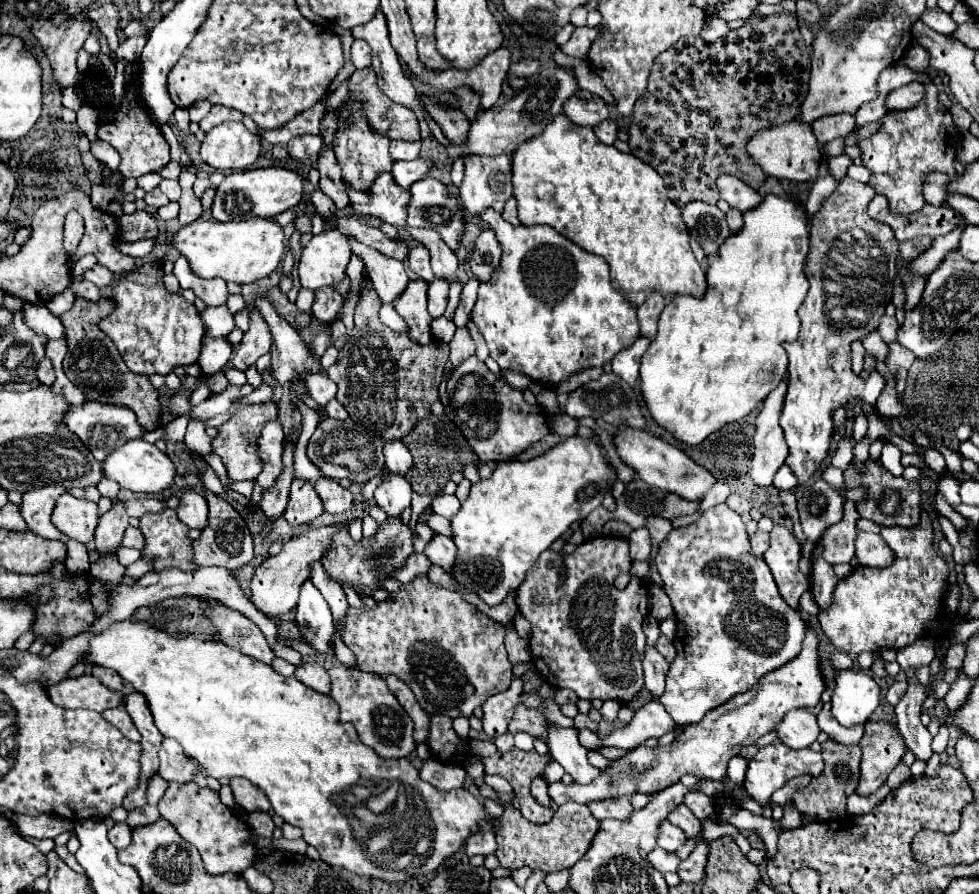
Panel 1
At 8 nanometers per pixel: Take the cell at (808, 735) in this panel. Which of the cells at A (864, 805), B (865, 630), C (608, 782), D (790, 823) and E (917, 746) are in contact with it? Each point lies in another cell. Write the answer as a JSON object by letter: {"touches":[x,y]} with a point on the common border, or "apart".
{"A":"apart","B":"apart","C":{"touches":[789,711]},"D":"apart","E":"apart"}

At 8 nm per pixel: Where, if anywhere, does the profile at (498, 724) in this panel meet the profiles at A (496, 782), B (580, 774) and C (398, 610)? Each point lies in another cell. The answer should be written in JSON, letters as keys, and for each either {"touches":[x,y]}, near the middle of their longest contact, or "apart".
{"A":"apart","B":"apart","C":{"touches":[497,693]}}

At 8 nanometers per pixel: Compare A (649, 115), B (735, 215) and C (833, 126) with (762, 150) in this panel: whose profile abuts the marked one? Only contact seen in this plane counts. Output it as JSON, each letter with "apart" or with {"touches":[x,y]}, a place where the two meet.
{"A":{"touches":[754,134]},"B":"apart","C":{"touches":[814,134]}}

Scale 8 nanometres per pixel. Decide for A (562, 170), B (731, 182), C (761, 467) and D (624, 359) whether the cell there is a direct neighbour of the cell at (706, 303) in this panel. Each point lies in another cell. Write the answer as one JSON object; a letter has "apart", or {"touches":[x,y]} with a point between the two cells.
{"A":{"touches":[691,294]},"B":{"touches":[755,206]},"C":{"touches":[769,393]},"D":{"touches":[641,358]}}

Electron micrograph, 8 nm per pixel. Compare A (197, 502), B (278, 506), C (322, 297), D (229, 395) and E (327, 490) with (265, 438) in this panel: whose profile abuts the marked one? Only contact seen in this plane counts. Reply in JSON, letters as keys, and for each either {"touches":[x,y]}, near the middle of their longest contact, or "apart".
{"A":"apart","B":{"touches":[281,472]},"C":"apart","D":"apart","E":"apart"}

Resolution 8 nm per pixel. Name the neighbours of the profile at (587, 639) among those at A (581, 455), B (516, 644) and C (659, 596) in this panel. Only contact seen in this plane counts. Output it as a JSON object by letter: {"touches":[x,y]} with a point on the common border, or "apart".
{"A":{"touches":[531,567]},"B":{"touches":[529,649]},"C":{"touches":[648,600]}}

